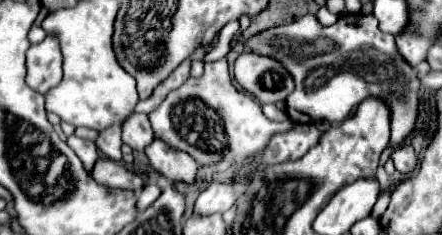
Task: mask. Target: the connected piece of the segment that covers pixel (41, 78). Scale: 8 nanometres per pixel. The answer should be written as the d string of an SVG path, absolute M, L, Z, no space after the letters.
M45 37L27 51L27 85L37 93L47 93L61 81L61 51L57 39Z

